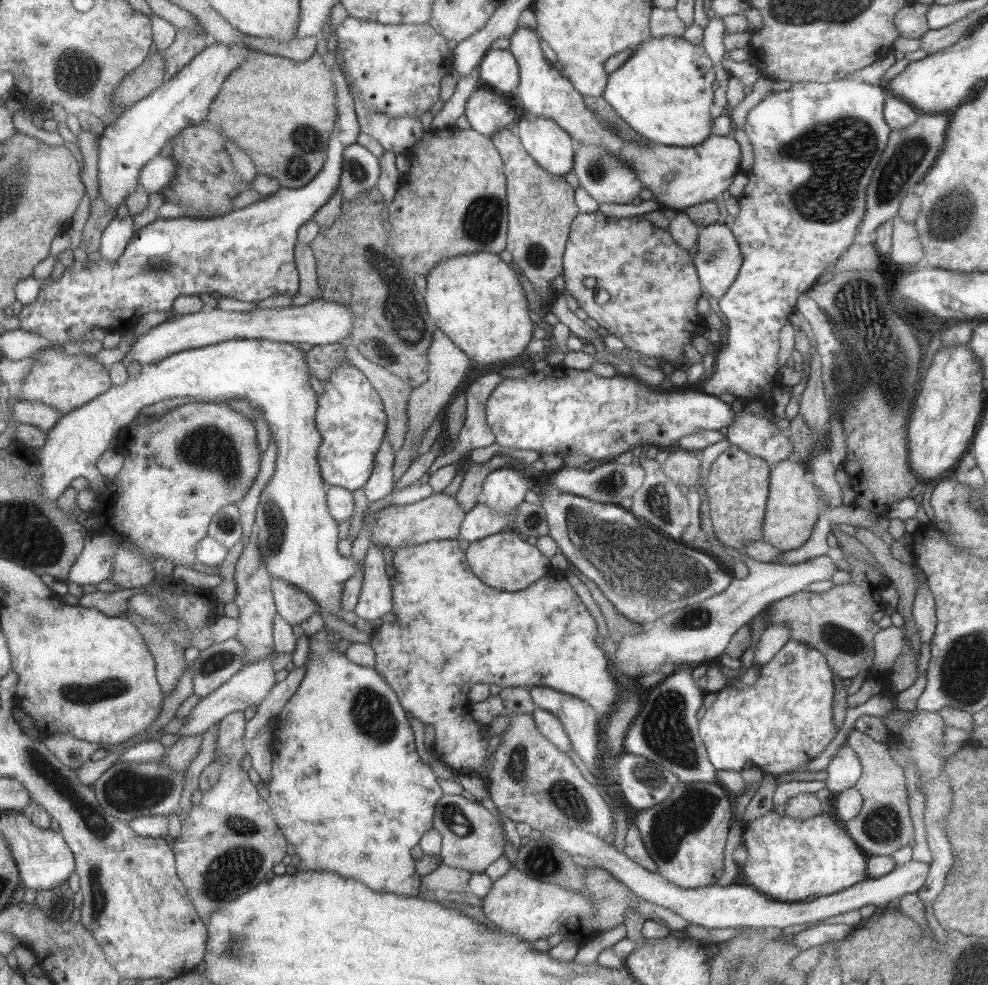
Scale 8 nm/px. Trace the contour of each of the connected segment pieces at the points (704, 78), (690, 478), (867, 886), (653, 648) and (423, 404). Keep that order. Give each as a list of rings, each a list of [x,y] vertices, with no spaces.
[[[666,36],[666,38],[654,38],[650,42],[645,41],[644,43],[635,47],[634,54],[630,57],[624,64],[621,65],[619,70],[608,75],[608,84],[601,94],[612,108],[638,133],[640,136],[644,136],[649,142],[654,145],[665,145],[665,146],[693,146],[706,142],[711,134],[713,133],[711,129],[712,117],[710,116],[710,108],[712,108],[714,100],[714,88],[712,84],[717,80],[715,75],[714,64],[710,60],[710,57],[706,55],[706,52],[702,46],[696,46],[696,44],[691,44],[686,42],[684,38],[678,36]]]
[[[679,448],[669,453],[661,469],[678,486],[696,486],[700,477],[700,461],[698,452]]]
[[[549,828],[542,834],[544,839],[554,841],[562,850],[571,855],[579,854],[592,857],[592,860],[595,860],[600,868],[603,866],[604,870],[618,878],[642,900],[673,910],[688,922],[704,926],[704,928],[774,927],[783,929],[786,926],[794,926],[794,924],[809,924],[824,920],[849,910],[860,909],[868,904],[886,907],[890,900],[900,899],[905,894],[918,892],[924,886],[931,867],[928,863],[912,860],[880,878],[866,878],[849,886],[846,890],[815,897],[811,902],[778,901],[750,884],[732,883],[722,886],[716,883],[691,889],[676,886],[659,872],[650,872],[630,860],[624,852],[619,852],[614,844],[609,844],[599,836],[579,828],[559,828],[558,830]]]
[[[723,542],[720,544],[722,544],[722,548],[724,548],[732,558],[737,560],[737,562],[745,563],[748,566],[750,570],[749,575],[744,579],[738,579],[734,576],[724,592],[716,594],[716,596],[707,598],[697,604],[691,604],[690,606],[669,612],[665,614],[665,616],[656,619],[654,623],[644,625],[642,632],[636,635],[624,635],[621,642],[616,644],[617,651],[611,655],[607,655],[609,663],[614,663],[614,666],[616,666],[620,672],[636,680],[636,678],[644,674],[658,671],[659,666],[666,664],[666,662],[672,662],[675,665],[696,666],[698,663],[704,662],[704,660],[721,656],[734,634],[742,626],[750,625],[753,619],[758,614],[767,610],[773,602],[802,592],[813,582],[820,582],[821,580],[830,581],[833,574],[836,574],[836,571],[839,570],[836,564],[834,564],[834,560],[827,555],[818,556],[798,564],[776,564],[753,560],[746,554],[738,553],[738,551],[733,548],[725,546]]]
[[[439,328],[433,332],[433,341],[429,350],[429,377],[428,380],[420,386],[412,389],[409,401],[407,402],[407,431],[404,444],[400,450],[395,452],[395,461],[393,464],[394,482],[408,470],[410,463],[413,461],[413,446],[417,440],[421,440],[426,430],[438,416],[441,416],[446,409],[454,390],[462,384],[465,377],[469,374],[472,360],[462,352],[456,343],[448,338]]]

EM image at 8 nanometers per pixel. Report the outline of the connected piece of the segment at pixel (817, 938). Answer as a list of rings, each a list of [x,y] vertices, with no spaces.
[[[819,924],[797,933],[791,943],[798,951],[805,951],[811,947],[823,945],[830,939],[844,940],[853,929],[850,924]]]

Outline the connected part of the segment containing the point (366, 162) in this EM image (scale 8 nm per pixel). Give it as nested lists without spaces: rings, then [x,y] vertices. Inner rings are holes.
[[[357,143],[348,146],[343,156],[339,184],[344,200],[352,200],[376,186],[381,173],[379,158]]]

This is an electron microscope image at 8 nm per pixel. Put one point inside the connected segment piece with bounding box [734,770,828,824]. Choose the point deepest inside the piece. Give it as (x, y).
(758, 799)

